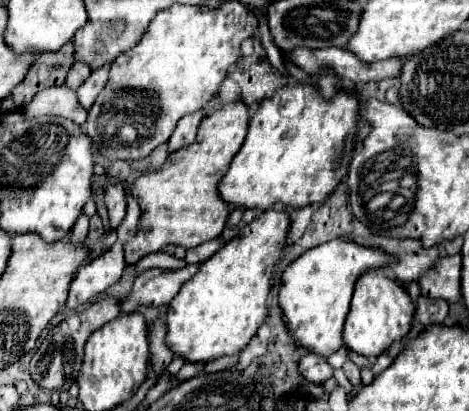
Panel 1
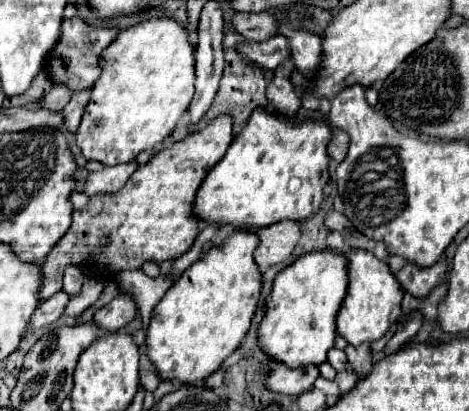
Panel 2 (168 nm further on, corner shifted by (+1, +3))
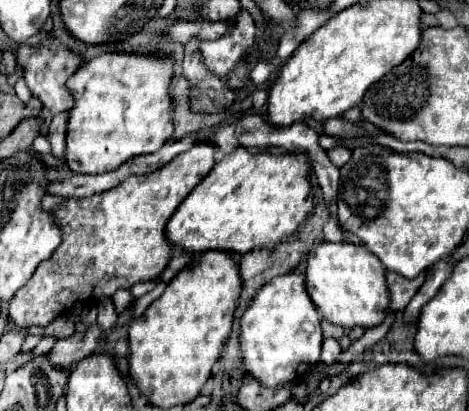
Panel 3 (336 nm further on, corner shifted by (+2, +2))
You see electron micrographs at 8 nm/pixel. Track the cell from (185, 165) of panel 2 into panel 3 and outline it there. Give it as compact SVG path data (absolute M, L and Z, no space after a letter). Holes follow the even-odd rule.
M198 142L188 152L178 154L172 162L164 164L162 168L150 174L130 176L120 186L94 194L90 198L68 198L64 206L52 210L54 220L58 220L58 224L64 230L62 244L46 262L42 262L36 268L32 278L12 296L8 304L10 318L18 326L46 326L56 316L66 314L74 298L78 296L82 296L84 302L90 302L90 296L92 300L98 300L102 294L112 296L118 288L130 288L136 282L144 282L160 276L160 272L168 266L174 252L174 244L170 244L170 240L166 238L166 224L176 212L176 208L180 206L180 202L212 170L214 152L216 152L214 144Z

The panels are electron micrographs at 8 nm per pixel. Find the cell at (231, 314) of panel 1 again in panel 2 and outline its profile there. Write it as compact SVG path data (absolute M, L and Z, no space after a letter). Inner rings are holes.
M235 231L219 247L201 255L155 305L143 343L161 381L197 385L237 349L249 331L261 291L261 273L253 265L255 247L255 233Z

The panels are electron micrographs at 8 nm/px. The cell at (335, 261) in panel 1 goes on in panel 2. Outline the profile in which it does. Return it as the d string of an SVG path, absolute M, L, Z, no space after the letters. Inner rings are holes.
M319 251L299 257L285 267L273 283L271 299L257 327L257 345L289 369L321 365L335 345L335 313L347 291L347 259L341 253Z

